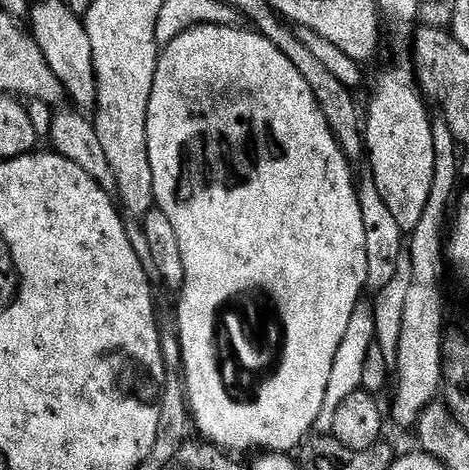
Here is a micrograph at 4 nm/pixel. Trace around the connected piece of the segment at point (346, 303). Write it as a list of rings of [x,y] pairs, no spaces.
[[[197,25],[178,35],[172,42],[162,46],[159,62],[157,63],[157,75],[153,79],[153,95],[149,95],[149,119],[147,120],[147,134],[149,135],[149,167],[153,167],[153,193],[155,203],[163,214],[173,223],[173,231],[177,231],[177,243],[181,243],[181,263],[185,263],[185,279],[179,301],[179,313],[177,312],[177,328],[179,331],[179,342],[181,343],[181,355],[183,356],[183,367],[181,376],[183,388],[187,391],[187,406],[191,408],[191,420],[204,442],[210,443],[217,449],[232,451],[236,449],[239,453],[247,453],[250,449],[254,451],[266,451],[268,453],[290,454],[294,449],[307,441],[309,434],[314,427],[314,421],[321,412],[322,404],[325,403],[326,388],[329,384],[330,375],[333,370],[333,359],[336,358],[337,349],[345,338],[345,331],[348,330],[349,321],[353,318],[354,308],[357,307],[364,296],[364,285],[366,283],[366,251],[365,251],[365,228],[361,215],[361,205],[358,203],[358,188],[356,174],[351,174],[353,165],[347,160],[338,145],[337,139],[330,130],[329,123],[325,121],[317,100],[313,97],[309,85],[305,83],[304,76],[293,67],[281,53],[278,47],[258,31],[252,31],[247,27],[231,28],[229,26]]]

